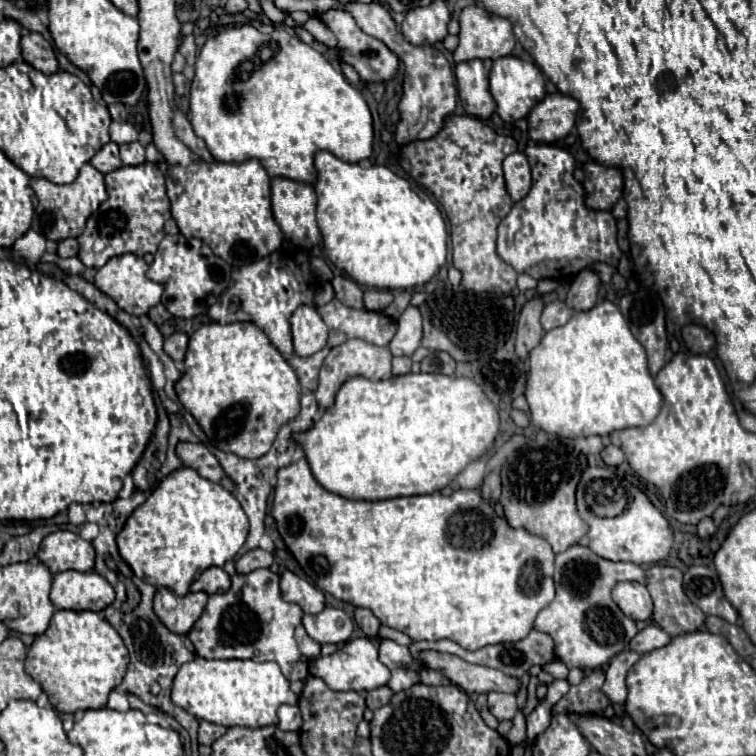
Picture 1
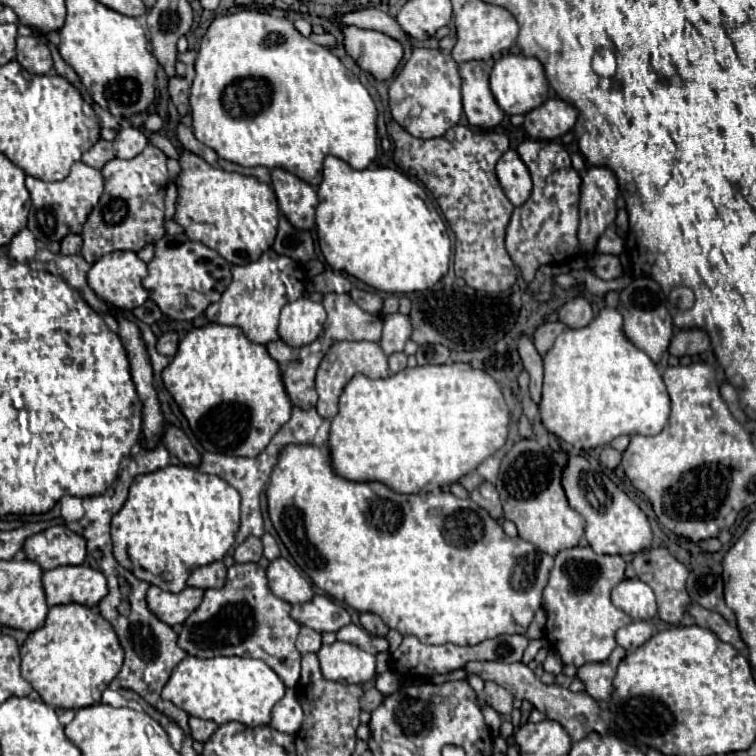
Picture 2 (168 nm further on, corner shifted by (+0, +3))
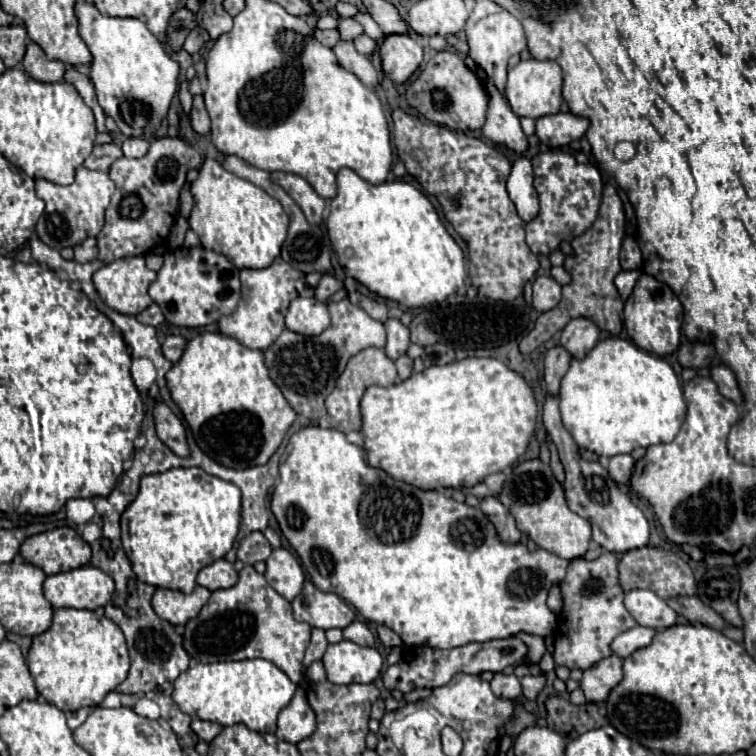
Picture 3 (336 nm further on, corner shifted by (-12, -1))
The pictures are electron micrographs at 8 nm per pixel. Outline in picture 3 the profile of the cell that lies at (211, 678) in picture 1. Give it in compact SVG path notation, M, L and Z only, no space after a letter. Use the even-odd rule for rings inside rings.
M264 659L198 663L174 681L172 699L190 717L218 723L222 727L244 723L258 733L274 733L278 713L290 703L296 685L274 663Z

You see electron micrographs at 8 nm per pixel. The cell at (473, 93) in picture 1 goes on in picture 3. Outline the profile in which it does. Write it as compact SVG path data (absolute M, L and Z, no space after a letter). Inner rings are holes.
M484 77L486 93L488 93L488 111L486 111L486 123L482 127L482 133L486 139L494 141L496 145L504 145L516 153L526 151L526 135L520 129L520 119L508 109L508 103L504 95L492 85L488 77Z

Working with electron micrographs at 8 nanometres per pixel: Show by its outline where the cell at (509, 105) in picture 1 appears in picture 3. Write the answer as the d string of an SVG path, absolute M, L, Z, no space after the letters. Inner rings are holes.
M528 59L520 61L516 67L508 69L508 83L506 83L506 99L512 107L512 111L518 117L544 117L550 113L560 111L562 103L562 71L556 61L538 61L538 59Z

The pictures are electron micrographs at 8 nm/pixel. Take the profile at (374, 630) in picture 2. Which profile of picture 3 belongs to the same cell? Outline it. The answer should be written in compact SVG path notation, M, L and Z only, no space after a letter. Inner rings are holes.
M378 625L378 637L380 637L380 641L386 645L386 647L396 647L396 645L402 645L402 639L390 629L390 627L386 627L386 625Z

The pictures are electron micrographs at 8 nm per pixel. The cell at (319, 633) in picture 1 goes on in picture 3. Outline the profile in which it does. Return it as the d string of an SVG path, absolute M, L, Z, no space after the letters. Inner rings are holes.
M312 581L306 583L302 593L292 601L294 617L296 621L308 623L310 627L318 629L344 629L348 627L356 613L354 607L342 601L334 593L324 593L312 585Z

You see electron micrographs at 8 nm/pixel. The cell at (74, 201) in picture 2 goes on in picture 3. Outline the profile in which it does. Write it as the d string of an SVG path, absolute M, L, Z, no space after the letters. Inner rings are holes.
M86 167L76 169L76 181L72 185L56 185L46 179L36 179L36 195L46 203L46 211L38 219L38 237L60 251L64 247L74 247L88 237L96 237L104 225L104 211L110 203L116 185L104 171L90 171Z

